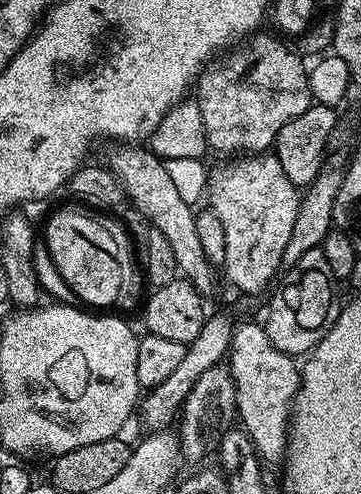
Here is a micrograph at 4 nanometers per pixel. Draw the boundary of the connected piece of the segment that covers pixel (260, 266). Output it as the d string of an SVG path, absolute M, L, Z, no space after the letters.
M273 152L223 162L223 166L213 167L210 175L208 206L224 224L222 266L227 280L243 295L254 296L270 281L273 283L283 269L282 257L292 236L292 224L296 224L300 190L284 176L284 168L280 168L280 160Z

